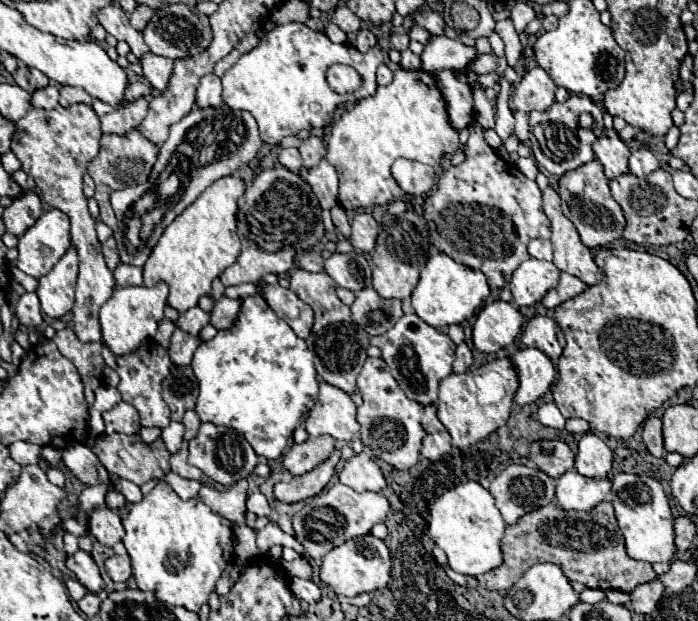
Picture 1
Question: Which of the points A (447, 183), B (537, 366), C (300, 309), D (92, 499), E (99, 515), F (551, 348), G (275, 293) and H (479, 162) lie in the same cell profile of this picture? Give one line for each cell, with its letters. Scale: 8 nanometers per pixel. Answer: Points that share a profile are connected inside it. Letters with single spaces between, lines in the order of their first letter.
A H
B
C G
D
E
F

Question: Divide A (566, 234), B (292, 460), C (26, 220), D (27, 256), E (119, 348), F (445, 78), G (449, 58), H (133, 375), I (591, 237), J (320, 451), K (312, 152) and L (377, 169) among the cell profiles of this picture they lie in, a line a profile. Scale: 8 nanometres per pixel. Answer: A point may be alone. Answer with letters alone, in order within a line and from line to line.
A
B J
C
D
E
F
G
H
I
K
L

